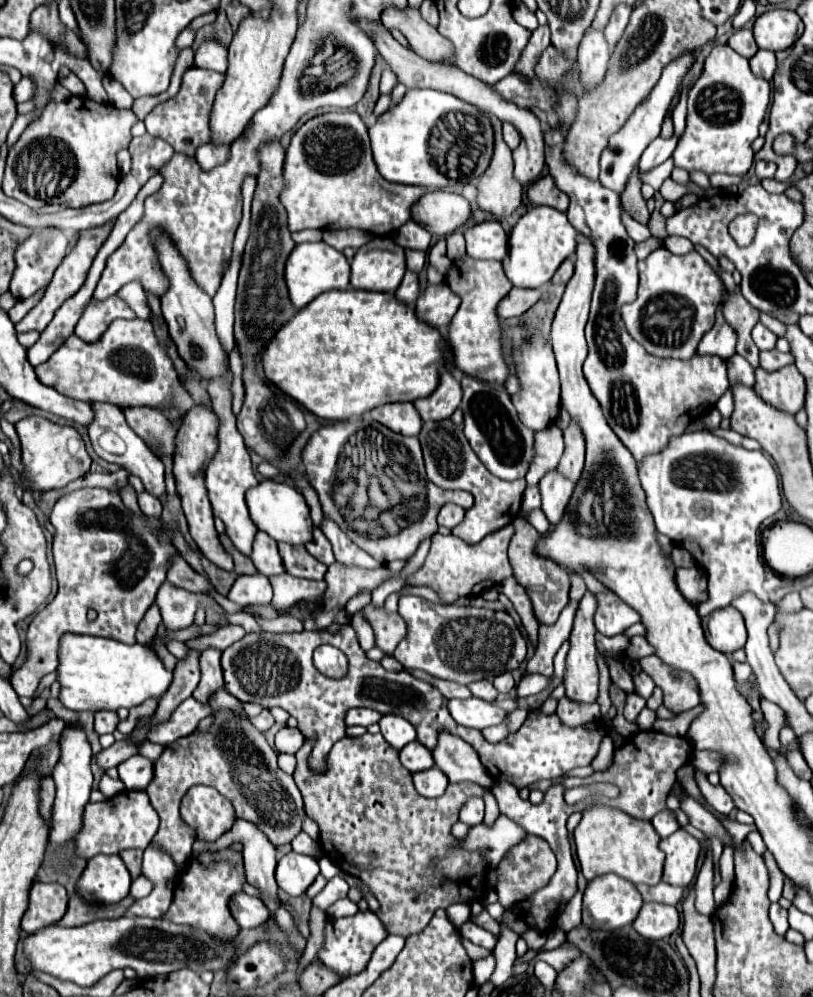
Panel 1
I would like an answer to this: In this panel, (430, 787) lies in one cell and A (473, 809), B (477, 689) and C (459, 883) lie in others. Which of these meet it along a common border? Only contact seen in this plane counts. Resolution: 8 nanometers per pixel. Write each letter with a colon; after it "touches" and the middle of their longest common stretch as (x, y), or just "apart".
A: apart
B: apart
C: touches (423, 795)

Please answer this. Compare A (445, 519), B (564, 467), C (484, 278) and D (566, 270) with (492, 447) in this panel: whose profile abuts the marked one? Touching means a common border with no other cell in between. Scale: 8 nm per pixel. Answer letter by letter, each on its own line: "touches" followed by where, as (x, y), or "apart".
A: apart
B: apart
C: touches (481, 379)
D: apart

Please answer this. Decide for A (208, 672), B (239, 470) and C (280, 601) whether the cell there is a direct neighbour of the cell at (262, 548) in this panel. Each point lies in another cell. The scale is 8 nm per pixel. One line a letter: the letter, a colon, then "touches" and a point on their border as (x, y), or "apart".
A: apart
B: touches (252, 542)
C: touches (277, 574)

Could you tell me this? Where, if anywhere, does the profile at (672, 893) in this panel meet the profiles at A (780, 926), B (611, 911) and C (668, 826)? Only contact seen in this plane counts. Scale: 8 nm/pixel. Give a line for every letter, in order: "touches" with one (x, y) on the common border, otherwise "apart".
A: apart
B: touches (639, 894)
C: apart

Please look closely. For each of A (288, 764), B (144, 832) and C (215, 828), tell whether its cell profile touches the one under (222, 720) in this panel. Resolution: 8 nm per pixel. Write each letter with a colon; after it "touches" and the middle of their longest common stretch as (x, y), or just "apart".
A: touches (281, 768)
B: touches (155, 812)
C: touches (217, 792)

